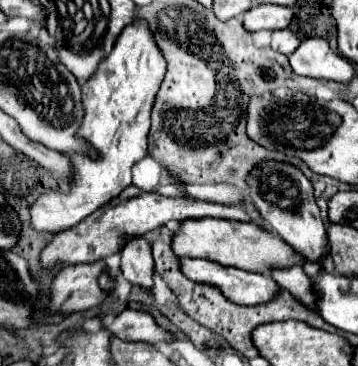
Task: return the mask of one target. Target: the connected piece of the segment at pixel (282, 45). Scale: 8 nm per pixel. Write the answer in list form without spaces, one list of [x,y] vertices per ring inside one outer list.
[[[290,28],[272,32],[272,48],[276,52],[282,52],[282,54],[288,56],[288,54],[292,54],[298,48],[298,44],[300,44],[300,40],[298,40],[298,36]]]

